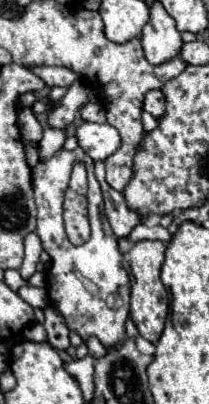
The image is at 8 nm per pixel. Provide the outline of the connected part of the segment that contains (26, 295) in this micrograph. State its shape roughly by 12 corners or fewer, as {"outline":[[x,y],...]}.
{"outline":[[23,285],[19,297],[31,307],[47,305],[47,291]]}

